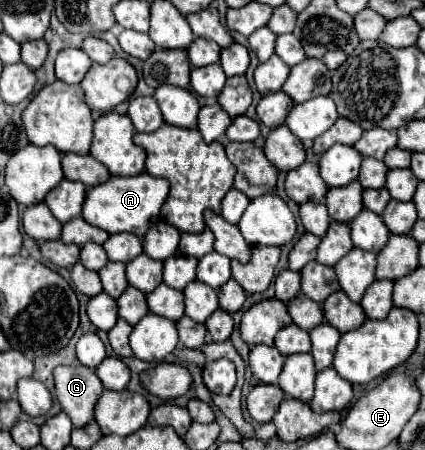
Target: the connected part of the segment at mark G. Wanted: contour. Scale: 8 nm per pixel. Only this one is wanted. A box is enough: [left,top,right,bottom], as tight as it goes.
[54,365,104,425]

